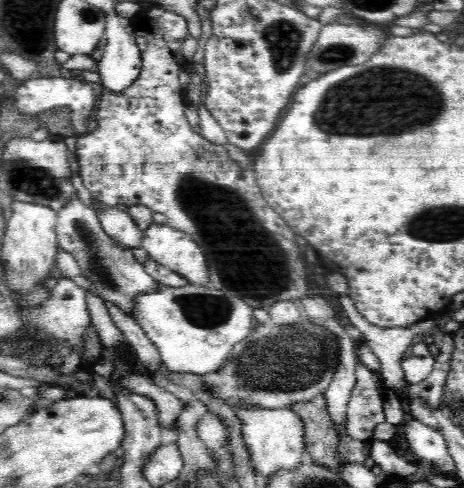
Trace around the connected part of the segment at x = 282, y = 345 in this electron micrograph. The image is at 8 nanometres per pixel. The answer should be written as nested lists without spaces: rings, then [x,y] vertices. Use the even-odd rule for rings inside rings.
[[[307,318],[302,320],[302,322],[298,322],[298,324],[273,324],[272,322],[269,324],[257,324],[257,327],[252,328],[250,333],[246,335],[242,340],[238,343],[234,344],[234,348],[232,348],[232,354],[228,356],[228,360],[226,360],[226,364],[218,370],[218,372],[212,372],[212,376],[219,376],[218,379],[213,379],[212,384],[215,384],[215,393],[219,394],[220,398],[226,398],[226,400],[230,401],[232,407],[235,408],[236,414],[237,410],[240,407],[244,408],[284,408],[290,407],[291,404],[294,403],[305,403],[309,401],[314,395],[318,393],[324,394],[326,390],[328,390],[329,386],[332,384],[332,380],[334,373],[336,372],[337,367],[337,339],[333,338],[332,334],[329,334],[329,330],[327,328],[318,326],[317,324],[312,324]]]

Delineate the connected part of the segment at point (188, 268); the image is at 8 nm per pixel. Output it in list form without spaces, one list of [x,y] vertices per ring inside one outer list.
[[[152,223],[144,231],[141,248],[147,252],[149,259],[158,261],[162,266],[181,274],[190,284],[199,284],[201,287],[210,285],[210,275],[205,253],[192,237],[180,229],[172,228],[167,224]]]

